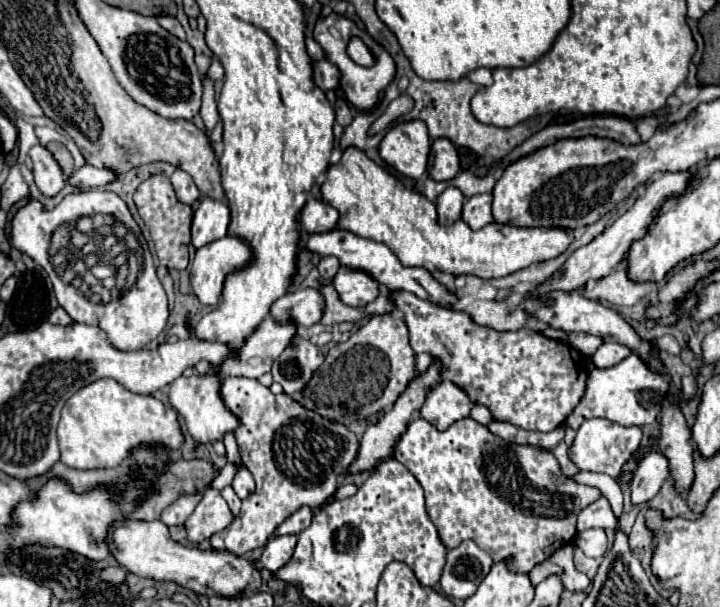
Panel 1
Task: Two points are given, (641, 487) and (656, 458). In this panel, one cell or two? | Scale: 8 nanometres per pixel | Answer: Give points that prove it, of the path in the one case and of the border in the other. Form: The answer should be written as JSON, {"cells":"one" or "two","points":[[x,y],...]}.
{"cells":"one","points":[[650,473]]}

